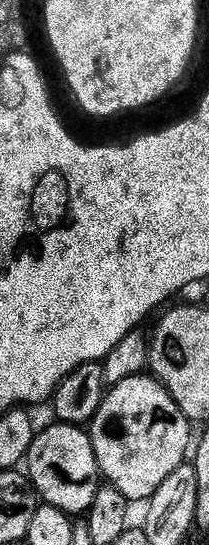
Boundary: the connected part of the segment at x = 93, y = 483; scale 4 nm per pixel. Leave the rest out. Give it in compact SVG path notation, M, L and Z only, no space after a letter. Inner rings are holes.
M52 421L52 424L44 428L41 426L35 432L27 449L24 458L24 471L41 502L52 504L55 508L60 508L71 515L80 515L87 512L90 502L94 499L94 493L97 492L100 484L97 477L98 468L94 457L92 439L83 426L75 423Z

